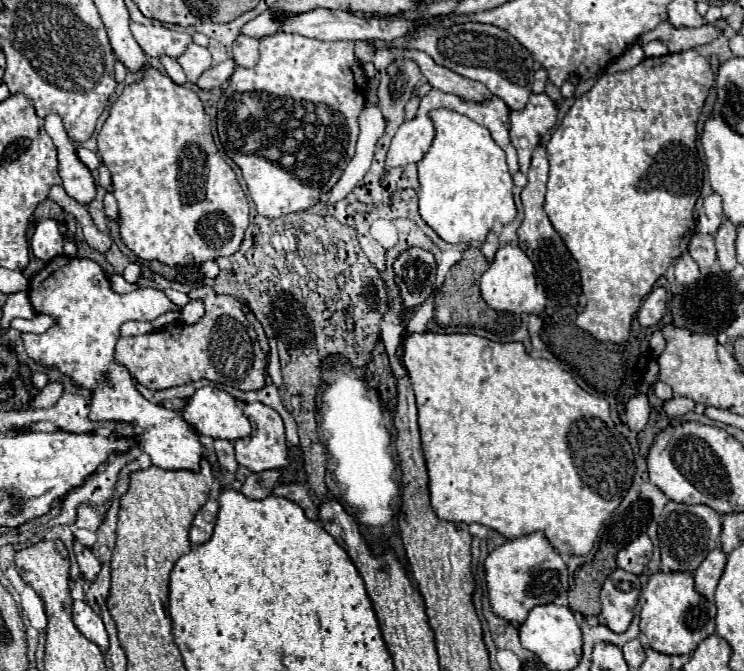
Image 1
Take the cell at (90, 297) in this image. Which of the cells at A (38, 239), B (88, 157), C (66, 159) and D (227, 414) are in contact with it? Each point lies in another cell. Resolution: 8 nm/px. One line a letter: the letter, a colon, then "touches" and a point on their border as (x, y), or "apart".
A: touches (53, 258)
B: apart
C: apart
D: touches (190, 425)

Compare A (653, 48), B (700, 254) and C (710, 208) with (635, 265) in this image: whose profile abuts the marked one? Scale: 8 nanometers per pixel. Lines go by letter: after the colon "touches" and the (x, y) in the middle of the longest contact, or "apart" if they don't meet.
A: touches (656, 56)
B: touches (690, 241)
C: touches (695, 224)

